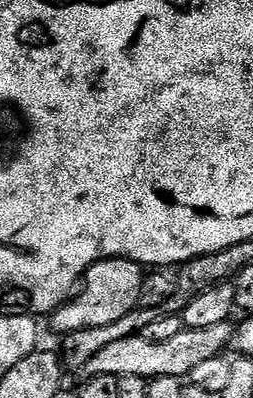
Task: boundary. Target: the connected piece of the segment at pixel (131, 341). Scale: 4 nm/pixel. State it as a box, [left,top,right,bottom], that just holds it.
[81,321,236,381]

